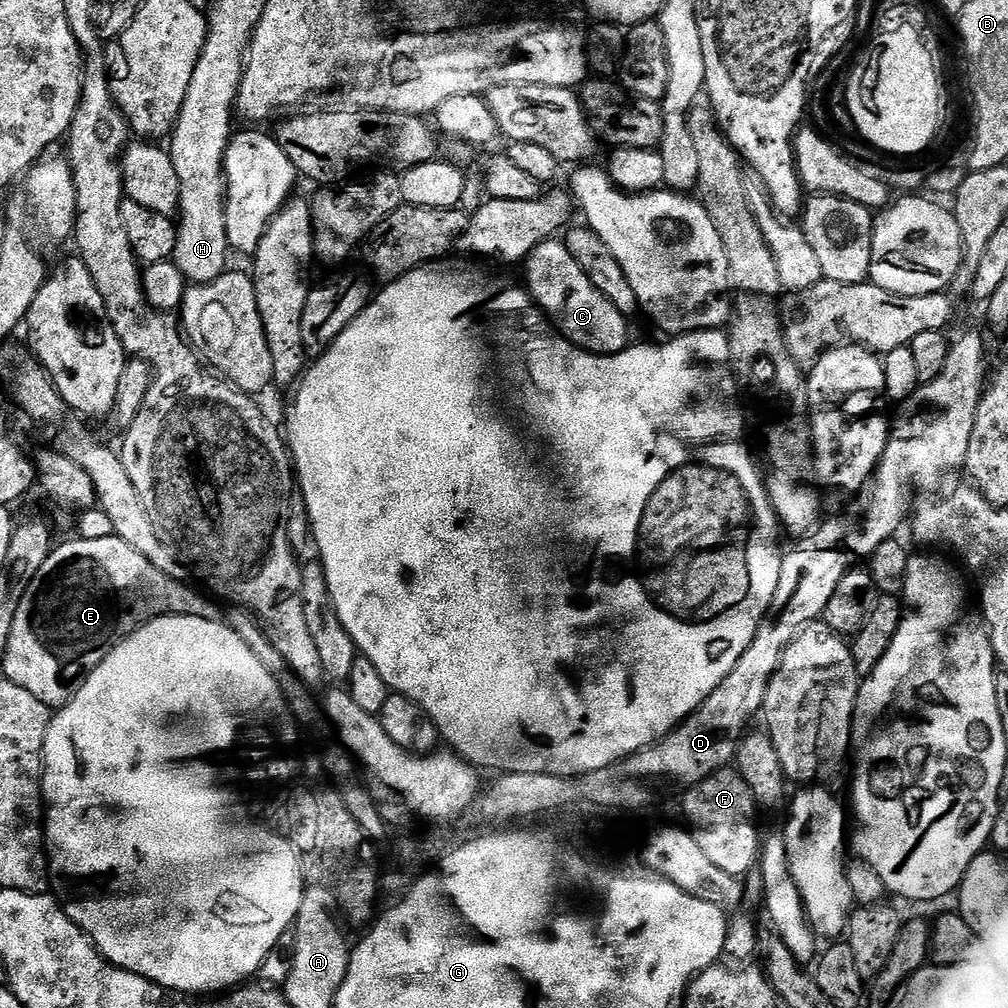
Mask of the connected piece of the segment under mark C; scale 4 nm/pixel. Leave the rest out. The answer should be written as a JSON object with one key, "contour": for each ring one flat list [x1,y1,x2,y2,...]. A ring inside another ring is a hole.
{"contour":[[563,239,543,240,536,249,523,261,523,283,528,289,537,308,548,317,553,328,571,344,593,352,596,356,613,356,629,347,629,321,616,309,616,304,586,278,582,266,570,258,570,250,566,250]]}

